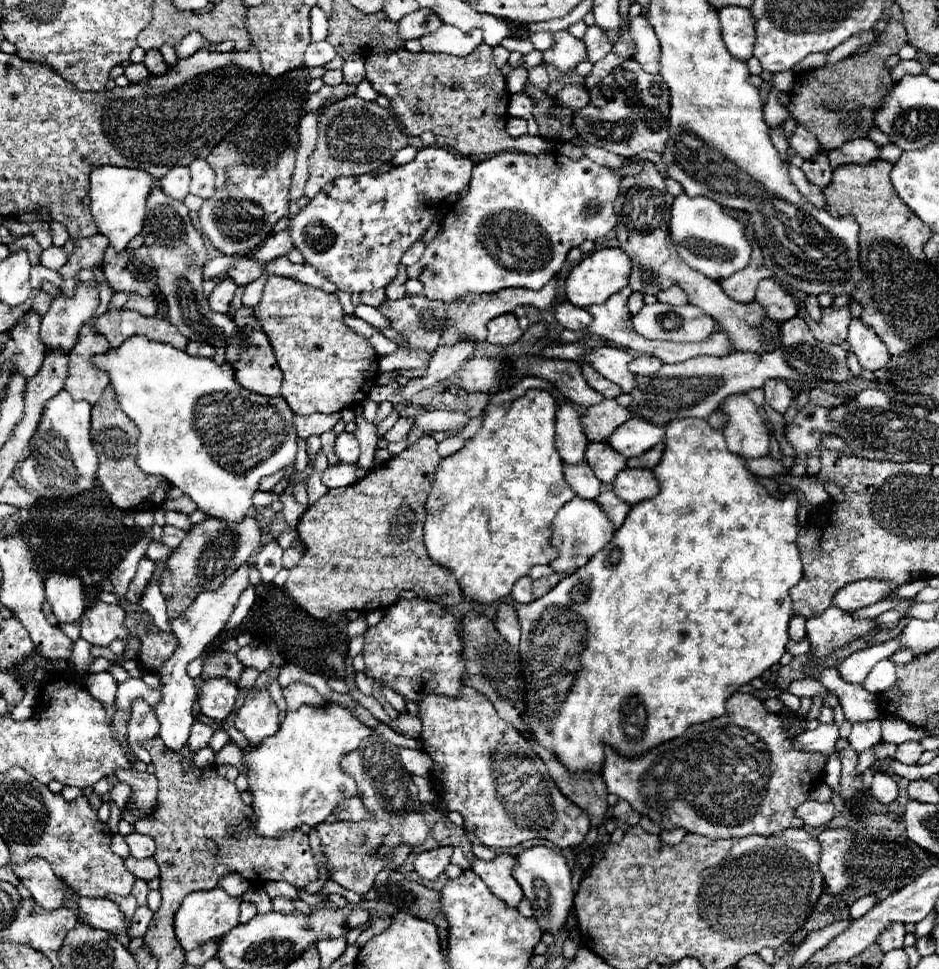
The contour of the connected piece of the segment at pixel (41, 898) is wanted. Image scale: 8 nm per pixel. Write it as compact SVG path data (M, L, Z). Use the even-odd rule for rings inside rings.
M31 858L27 864L15 864L17 878L29 888L35 902L39 902L47 910L55 910L59 906L75 910L75 902L63 898L63 890L69 888L63 880L55 878L51 866L43 858Z

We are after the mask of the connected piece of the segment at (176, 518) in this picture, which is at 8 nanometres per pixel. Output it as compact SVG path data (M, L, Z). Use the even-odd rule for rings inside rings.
M165 512L165 524L175 526L175 528L183 528L183 530L189 530L191 528L189 516L187 514L181 514L181 512Z

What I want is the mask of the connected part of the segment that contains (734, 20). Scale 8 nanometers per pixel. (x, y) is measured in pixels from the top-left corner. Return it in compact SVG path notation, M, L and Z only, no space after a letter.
M725 6L719 10L719 20L727 50L743 62L751 58L755 42L755 22L751 10L743 10L741 6Z

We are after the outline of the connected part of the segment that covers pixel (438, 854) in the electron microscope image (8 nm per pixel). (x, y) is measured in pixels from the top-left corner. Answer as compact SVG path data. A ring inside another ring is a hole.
M443 846L443 848L429 850L429 852L421 852L421 854L417 854L417 858L413 862L413 868L415 868L415 872L421 878L435 880L447 868L451 854L453 854L451 846Z

